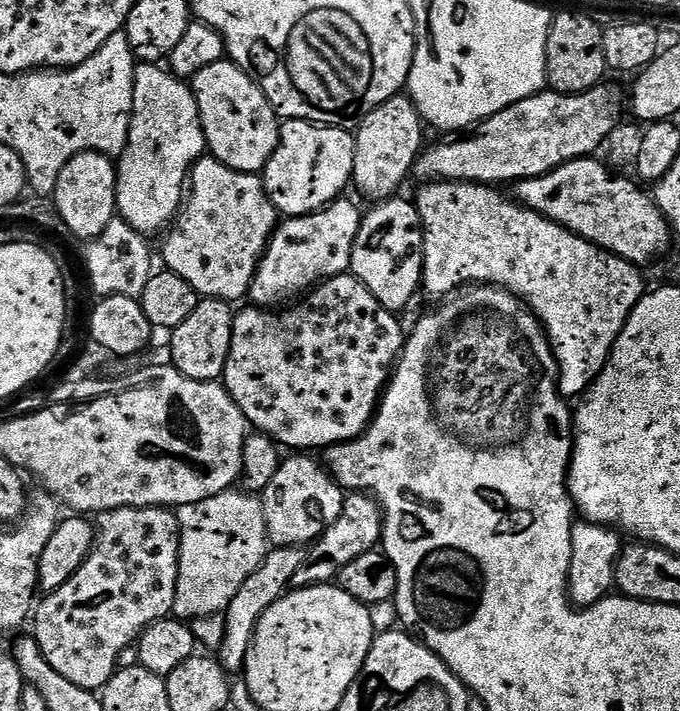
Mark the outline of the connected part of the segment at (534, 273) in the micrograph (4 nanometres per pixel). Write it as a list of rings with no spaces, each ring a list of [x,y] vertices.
[[[437,179],[435,182],[425,183],[421,188],[424,189],[417,196],[414,196],[414,203],[418,214],[422,218],[422,230],[424,231],[423,291],[425,293],[428,291],[430,295],[436,296],[435,298],[443,298],[450,295],[451,292],[455,292],[456,289],[470,284],[490,284],[497,288],[505,288],[507,292],[523,300],[531,308],[535,316],[540,317],[540,323],[543,324],[544,331],[548,334],[548,341],[552,343],[552,352],[556,356],[561,396],[565,398],[573,398],[572,396],[576,396],[575,398],[583,397],[584,393],[588,391],[588,387],[598,378],[598,374],[602,374],[602,370],[612,353],[614,342],[618,338],[618,334],[622,334],[622,330],[626,326],[634,306],[638,306],[638,302],[646,295],[644,276],[640,273],[643,271],[637,265],[626,262],[622,258],[602,250],[598,245],[584,240],[578,234],[566,230],[561,224],[556,224],[542,214],[525,208],[523,204],[517,202],[511,195],[508,195],[509,197],[503,196],[500,193],[503,191],[499,187],[490,184],[466,184],[454,180]]]

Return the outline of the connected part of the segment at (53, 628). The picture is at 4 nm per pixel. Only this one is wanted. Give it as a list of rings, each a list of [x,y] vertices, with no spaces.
[[[171,507],[114,508],[99,513],[94,520],[94,547],[86,562],[58,590],[47,593],[35,605],[34,635],[46,662],[62,674],[62,678],[93,690],[103,689],[108,679],[118,671],[118,654],[126,646],[136,644],[154,622],[172,616],[174,594],[178,586],[180,557],[180,524]]]

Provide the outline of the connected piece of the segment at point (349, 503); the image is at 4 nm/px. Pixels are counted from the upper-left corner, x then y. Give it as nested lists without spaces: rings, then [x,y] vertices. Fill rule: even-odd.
[[[349,491],[344,497],[342,514],[338,514],[338,522],[330,526],[305,551],[304,560],[294,570],[292,588],[309,588],[319,584],[331,584],[337,579],[340,571],[348,563],[366,554],[377,551],[384,534],[384,513],[376,497],[367,492]]]

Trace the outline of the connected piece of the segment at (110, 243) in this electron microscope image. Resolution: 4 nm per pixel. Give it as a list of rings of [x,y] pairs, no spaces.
[[[119,218],[110,222],[102,234],[87,241],[84,252],[84,268],[88,271],[88,284],[97,293],[97,297],[121,296],[122,298],[140,299],[146,290],[146,282],[154,274],[152,268],[152,248],[146,237]]]

